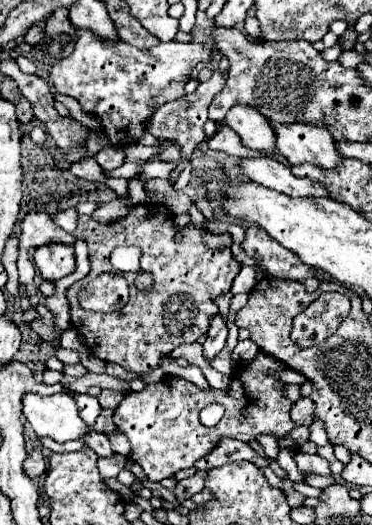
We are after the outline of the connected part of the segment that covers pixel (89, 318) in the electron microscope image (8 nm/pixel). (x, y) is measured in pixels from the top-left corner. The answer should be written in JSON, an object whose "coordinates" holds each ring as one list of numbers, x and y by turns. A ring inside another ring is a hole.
{"coordinates":[[143,203,131,207,131,211,115,223,97,223,89,215,79,215,77,229,73,231,75,239,81,239,89,245,91,271,89,279,111,271,109,257,119,245,135,245,141,249,139,267,153,275,153,289,141,293,135,287,137,273,123,273,129,283,131,297,127,305,113,313,91,313,79,307,77,293,85,283,77,281,67,289,71,323,85,339,85,345,103,361,121,365,127,371,147,373,151,365,159,365,161,357,171,353,177,345,191,344,206,334,210,320,218,313,215,297,229,293,235,275,241,269,241,263,231,255,229,247,211,249,203,241,203,231,193,223,177,227,173,213,161,203],[175,233,183,235,181,243,175,243]]}

